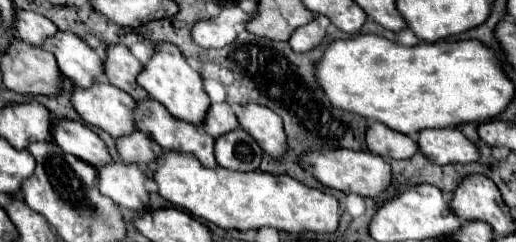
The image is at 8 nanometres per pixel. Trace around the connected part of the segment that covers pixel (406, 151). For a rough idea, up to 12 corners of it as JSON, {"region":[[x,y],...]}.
{"region":[[369,122],[367,148],[379,156],[411,158],[415,138]]}

